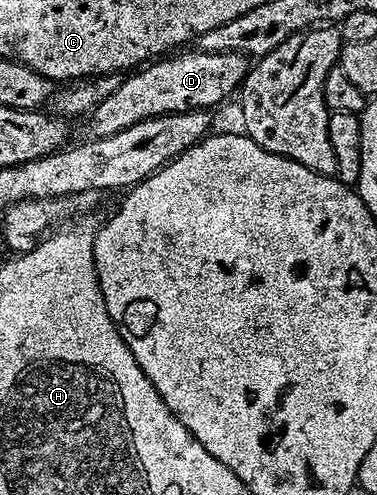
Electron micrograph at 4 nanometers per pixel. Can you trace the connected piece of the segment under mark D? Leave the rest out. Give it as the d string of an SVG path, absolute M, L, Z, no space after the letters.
M199 48L193 50L190 54L176 52L171 56L161 56L133 69L127 77L121 80L118 88L114 88L114 92L110 92L110 96L106 96L106 100L102 100L102 104L93 108L90 117L87 119L87 122L89 121L89 135L92 138L114 136L147 118L157 118L163 114L181 114L187 110L208 110L213 108L212 106L218 105L219 102L226 101L231 94L233 97L239 91L240 85L244 82L244 77L248 74L249 59L238 52L206 52Z

